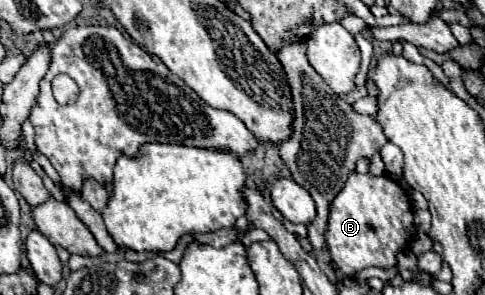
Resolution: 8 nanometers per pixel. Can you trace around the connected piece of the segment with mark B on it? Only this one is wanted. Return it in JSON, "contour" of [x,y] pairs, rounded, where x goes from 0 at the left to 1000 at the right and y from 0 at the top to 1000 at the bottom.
{"contour":[[[724,583],[707,644],[678,698],[670,827],[707,936],[736,936],[761,902],[806,908],[814,868],[843,841],[856,793],[852,712],[839,651],[806,597]]]}

